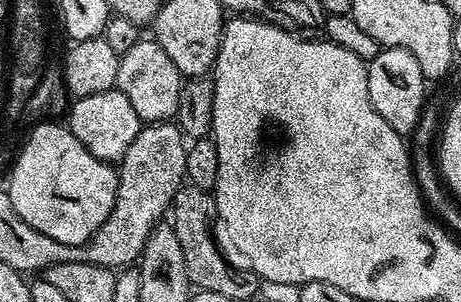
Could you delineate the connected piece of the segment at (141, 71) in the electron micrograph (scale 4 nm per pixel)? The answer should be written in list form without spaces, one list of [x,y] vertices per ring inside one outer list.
[[[139,38],[136,46],[132,46],[132,50],[128,50],[128,54],[118,58],[116,87],[119,92],[124,94],[124,98],[128,98],[128,102],[132,102],[132,110],[136,110],[139,121],[146,124],[160,124],[177,117],[180,90],[183,83],[184,77],[176,66],[176,62],[172,62],[172,58],[168,58],[168,54],[164,54],[164,50],[158,45],[158,41],[153,38],[147,38],[147,40],[146,38]]]

